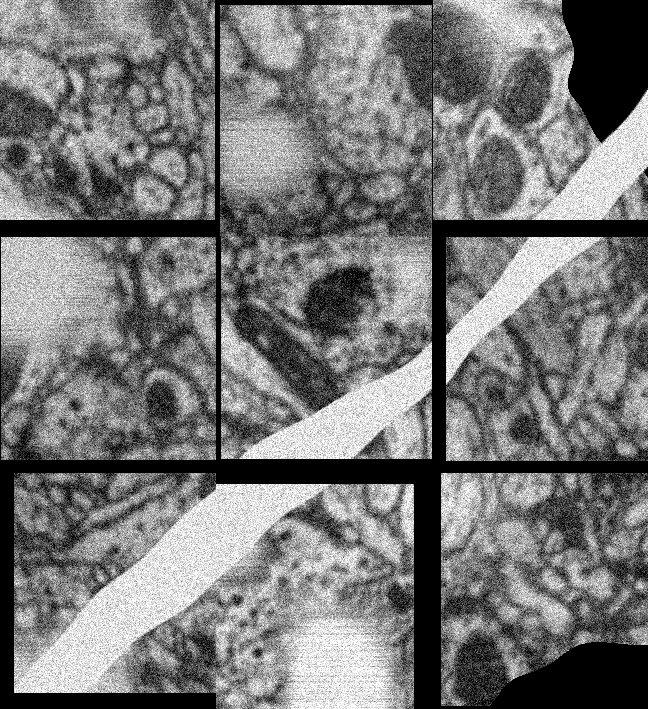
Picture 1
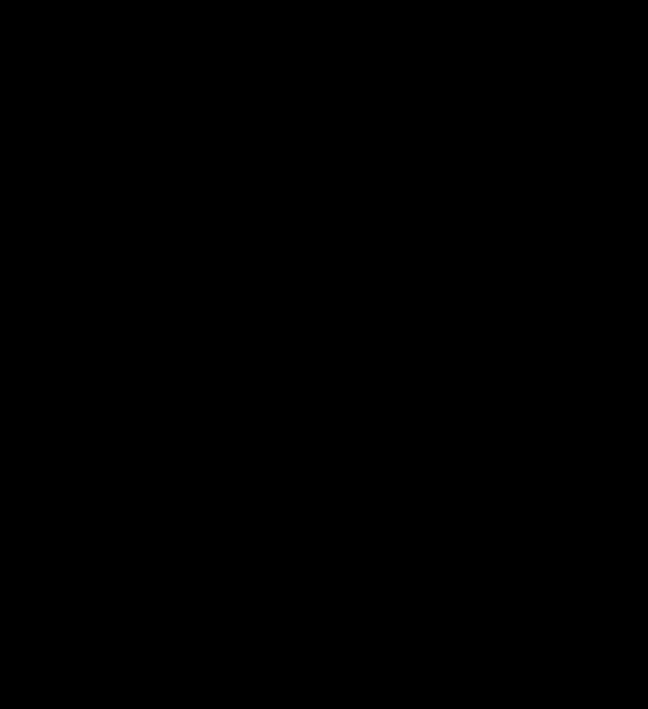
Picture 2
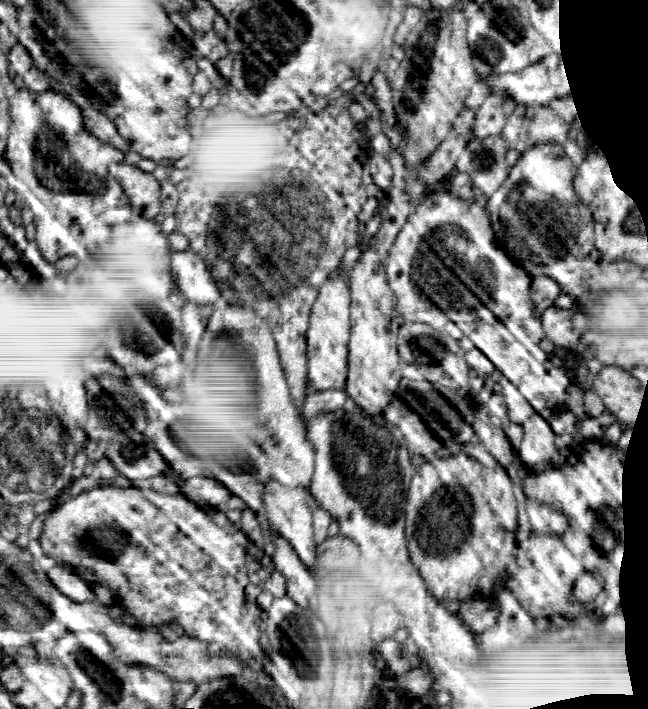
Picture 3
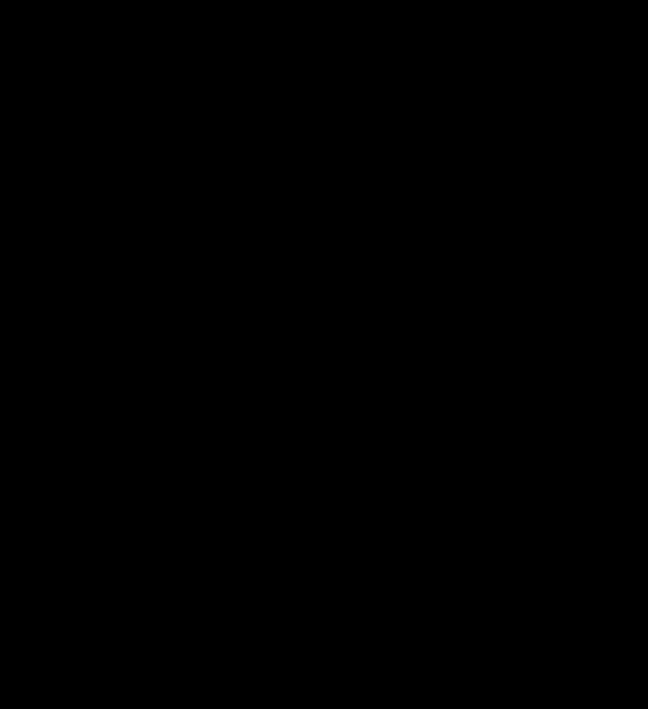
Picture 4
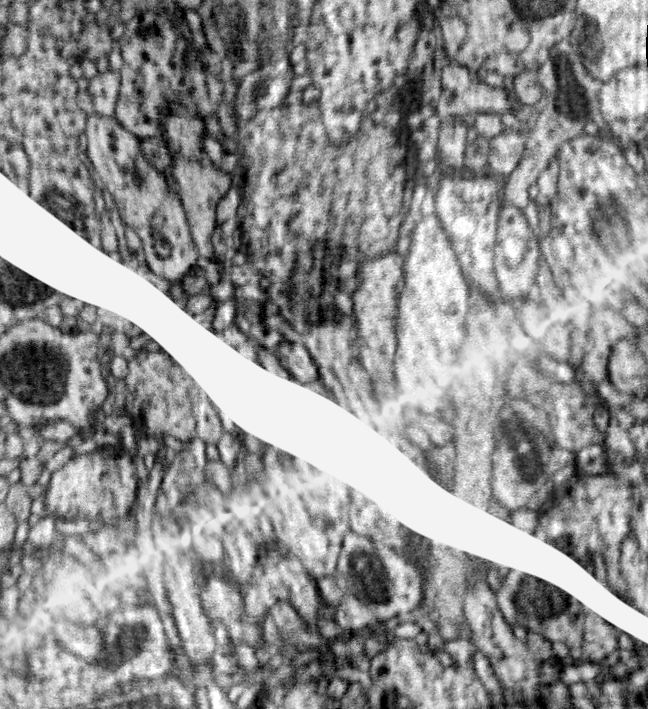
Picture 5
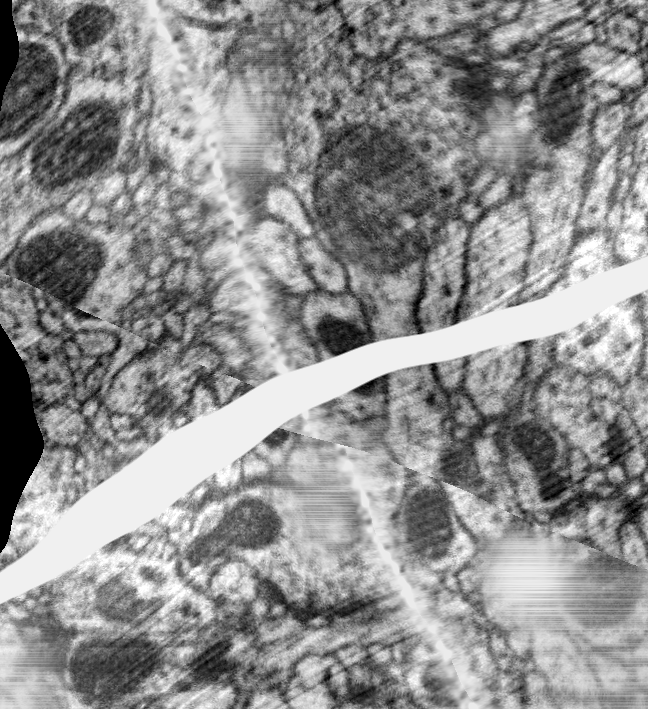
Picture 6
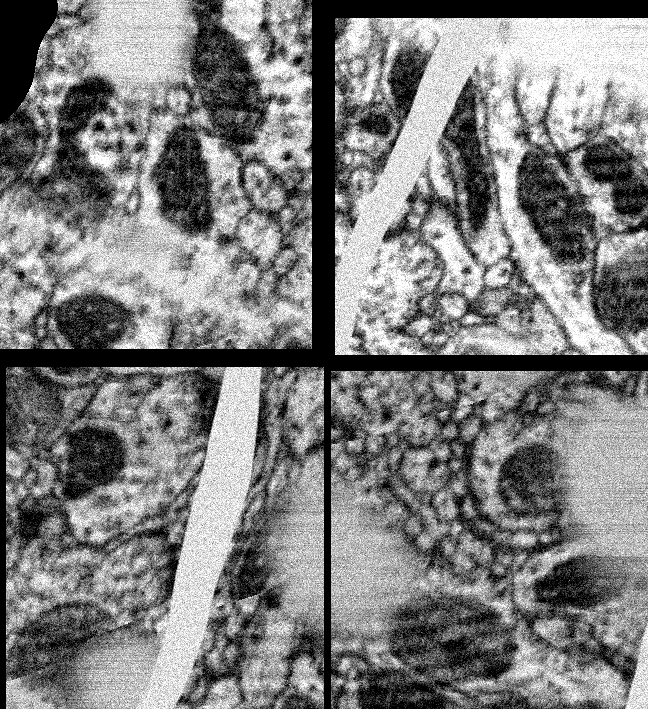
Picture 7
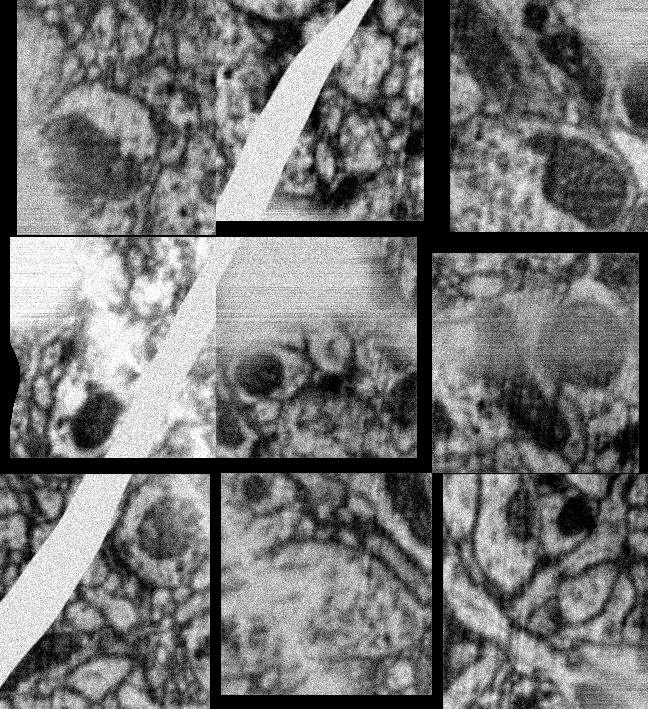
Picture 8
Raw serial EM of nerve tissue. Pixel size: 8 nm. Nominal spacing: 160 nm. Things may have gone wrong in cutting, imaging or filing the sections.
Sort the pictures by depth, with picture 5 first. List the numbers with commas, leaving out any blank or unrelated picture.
5, 6, 7, 3, 8, 1

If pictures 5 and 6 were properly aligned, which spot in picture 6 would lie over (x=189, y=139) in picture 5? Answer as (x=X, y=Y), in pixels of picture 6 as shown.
(x=236, y=22)

